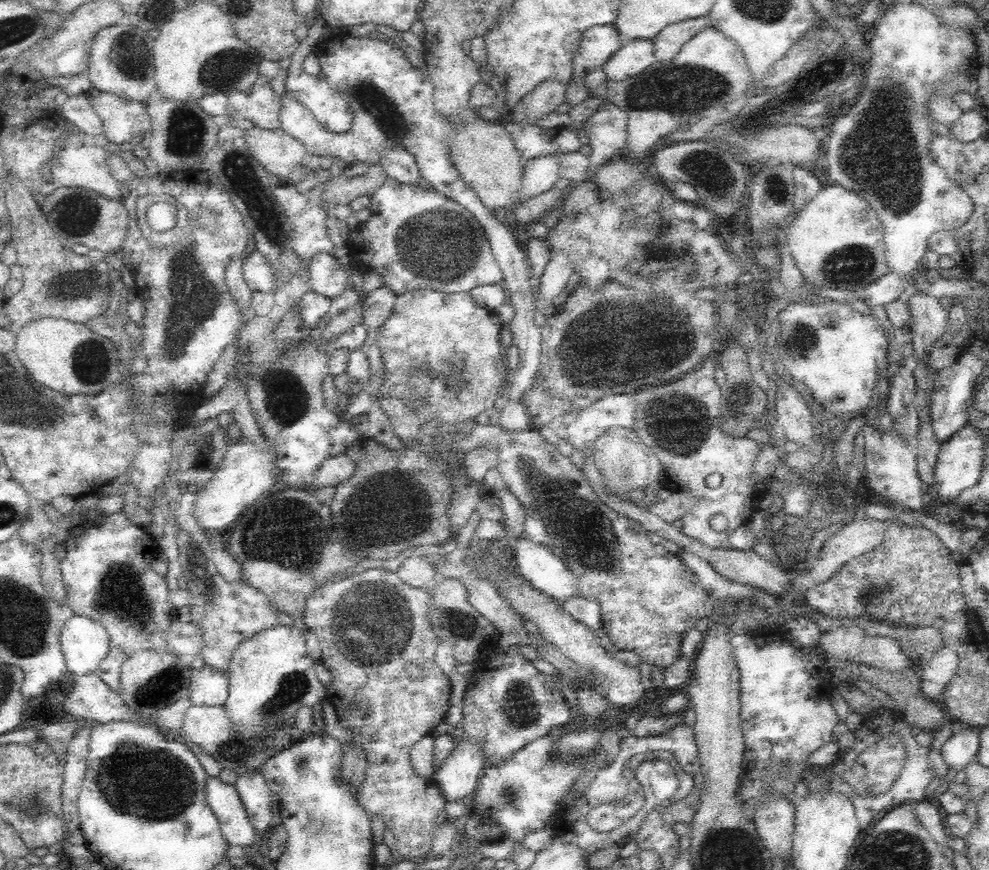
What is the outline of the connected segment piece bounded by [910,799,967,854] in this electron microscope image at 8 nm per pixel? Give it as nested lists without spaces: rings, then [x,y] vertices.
[[[925,799],[910,805],[915,809],[916,817],[920,820],[922,826],[924,826],[924,829],[930,833],[930,836],[938,845],[948,847],[954,853],[960,852],[966,854],[967,842],[964,842],[964,840],[956,840],[945,831],[940,810],[934,804],[930,804]]]

